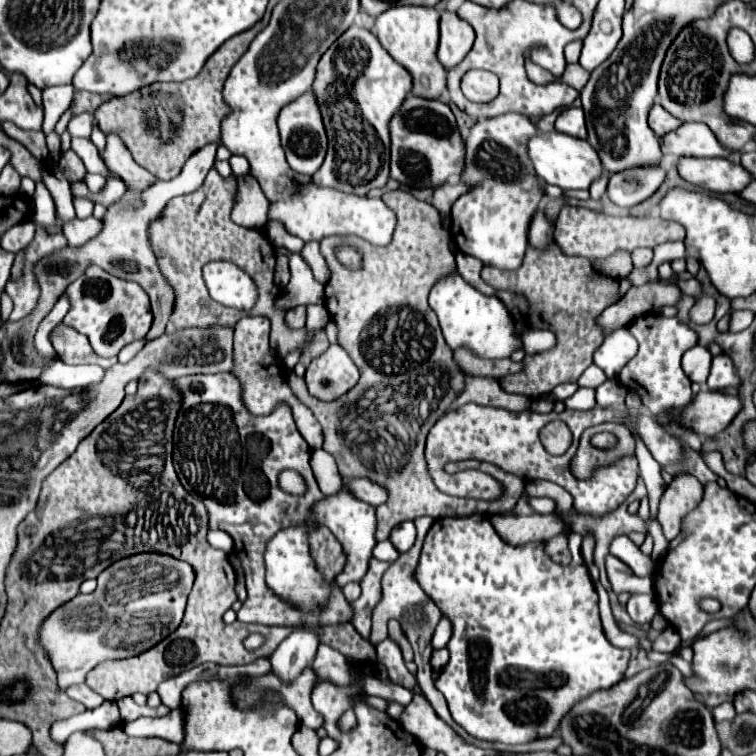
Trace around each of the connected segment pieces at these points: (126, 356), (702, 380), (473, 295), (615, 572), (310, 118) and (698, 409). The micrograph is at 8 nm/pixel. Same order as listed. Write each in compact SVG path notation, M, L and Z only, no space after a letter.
M137 340L137 342L127 344L127 346L119 352L119 362L121 362L121 364L127 364L143 346L145 346L145 340Z
M693 346L683 354L683 370L689 376L691 382L697 382L701 386L707 384L709 368L711 368L713 356L709 354L709 348L705 346Z
M459 274L447 276L433 286L429 294L429 306L437 314L445 342L451 350L467 348L485 360L511 358L515 350L523 350L523 340L515 334L515 320L505 304L495 296L481 294Z
M611 554L607 556L605 564L607 564L607 576L609 576L609 582L611 582L611 588L617 596L621 592L637 594L637 576L631 572L631 568L627 564L621 564L621 560L617 560Z
M305 92L303 96L299 96L297 100L293 100L291 104L287 104L281 110L281 114L279 114L279 134L281 134L281 144L283 144L289 166L299 174L313 176L321 168L323 158L325 158L325 150L327 150L325 128L323 128L319 106L317 106L317 100L315 100L313 92Z
M705 390L697 394L697 398L685 408L685 412L681 412L681 420L699 436L707 438L723 432L741 412L741 408L743 404L739 396Z

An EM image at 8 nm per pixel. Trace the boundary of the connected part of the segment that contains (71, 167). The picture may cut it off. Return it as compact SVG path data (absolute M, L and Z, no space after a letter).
M67 150L67 152L61 154L61 158L59 158L59 168L61 168L61 172L65 174L65 178L67 178L69 182L83 180L83 176L85 176L85 166L83 166L81 158L79 158L73 150Z

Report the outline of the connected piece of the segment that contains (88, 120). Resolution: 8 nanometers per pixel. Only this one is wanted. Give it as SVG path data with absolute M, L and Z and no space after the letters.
M83 112L79 116L73 116L67 126L69 134L79 136L79 138L89 138L91 130L93 130L93 122L95 122L95 116L91 112Z

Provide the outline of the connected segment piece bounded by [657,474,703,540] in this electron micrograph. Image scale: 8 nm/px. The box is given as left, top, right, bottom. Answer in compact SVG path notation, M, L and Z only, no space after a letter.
M681 474L677 476L663 492L659 502L659 514L657 520L663 528L663 534L667 540L673 540L679 534L683 518L699 506L703 496L703 484L689 476Z

